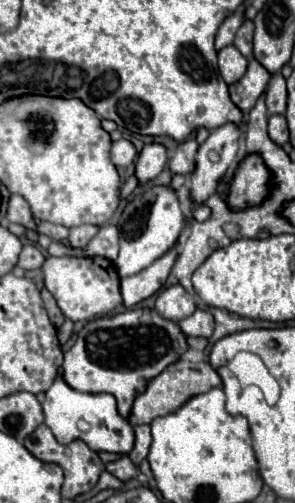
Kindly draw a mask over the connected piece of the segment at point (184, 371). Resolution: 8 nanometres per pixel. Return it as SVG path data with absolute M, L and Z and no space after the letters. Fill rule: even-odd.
M188 337L187 343L189 347L188 351L186 351L176 363L168 365L160 375L156 375L154 379L150 379L148 385L146 385L146 391L140 393L140 395L134 399L132 411L130 411L130 415L128 415L128 423L130 423L130 425L142 425L142 423L148 425L152 419L176 411L184 401L188 401L188 397L206 393L208 389L218 387L218 385L222 383L220 377L218 377L218 373L212 369L212 365L208 362L207 357L204 361L199 361L199 359L202 358L203 350L208 345L208 339L202 337ZM197 352L198 358L195 359L194 357L195 354L197 355Z

